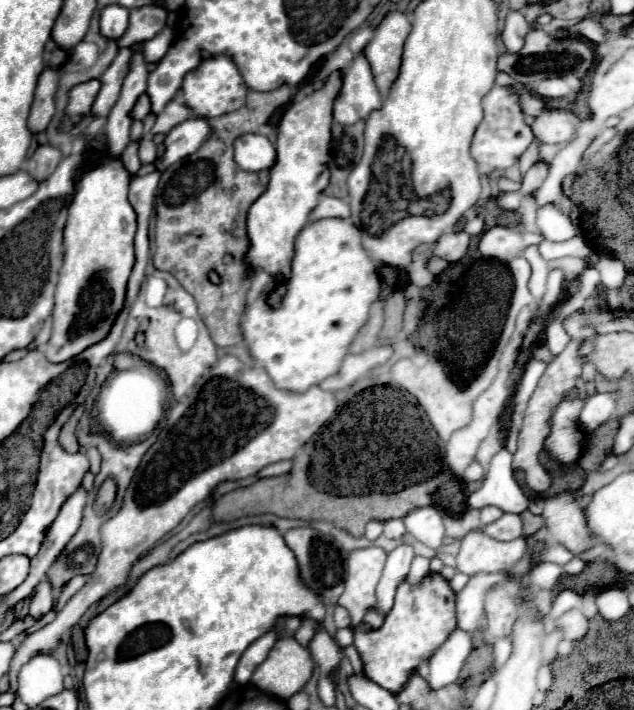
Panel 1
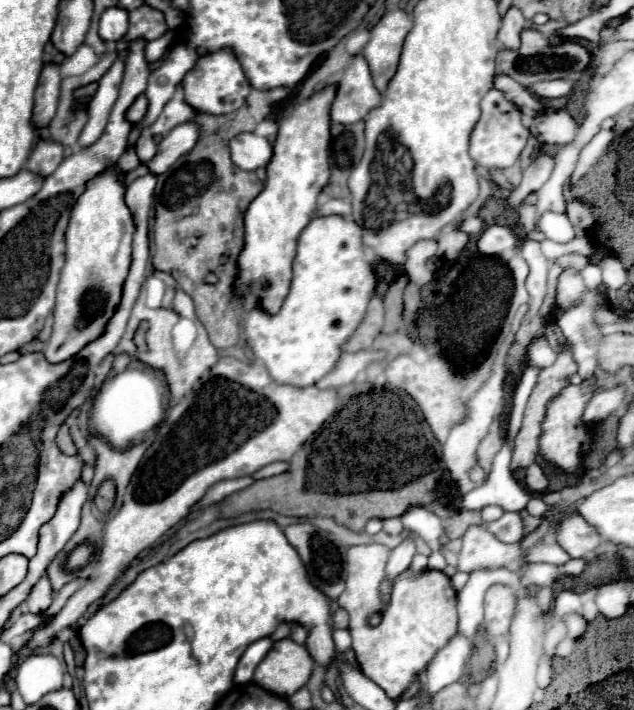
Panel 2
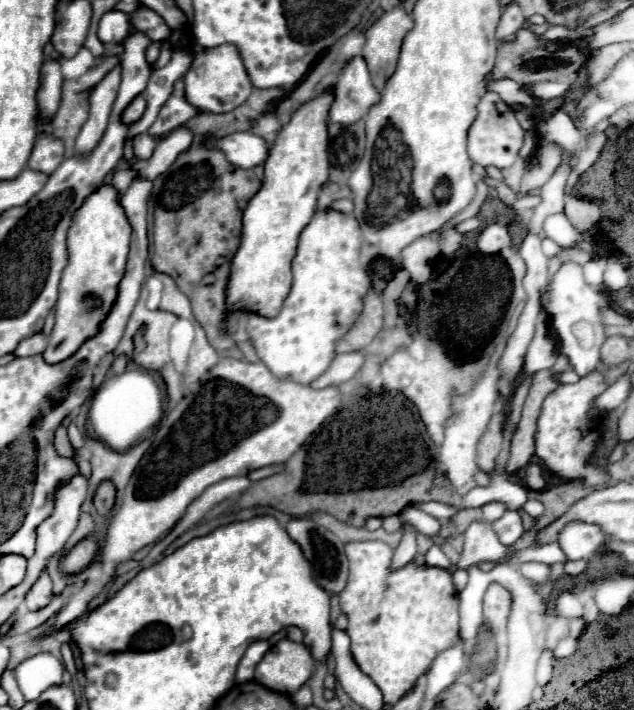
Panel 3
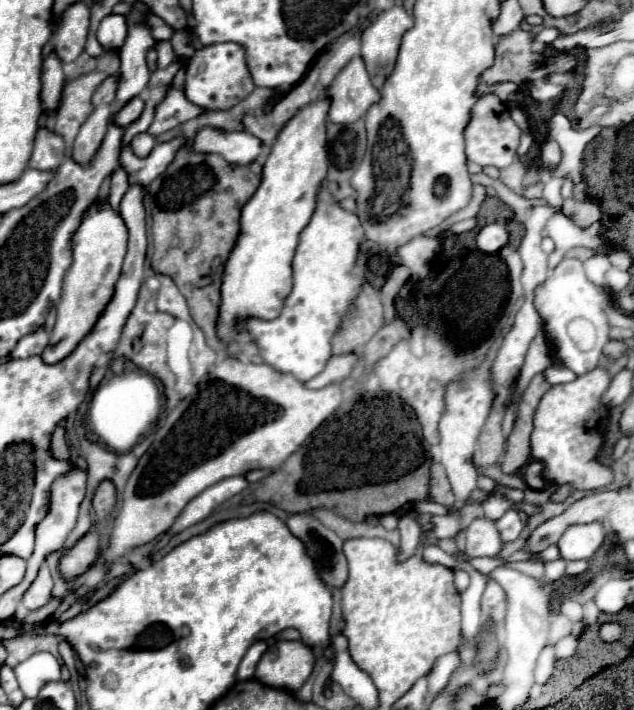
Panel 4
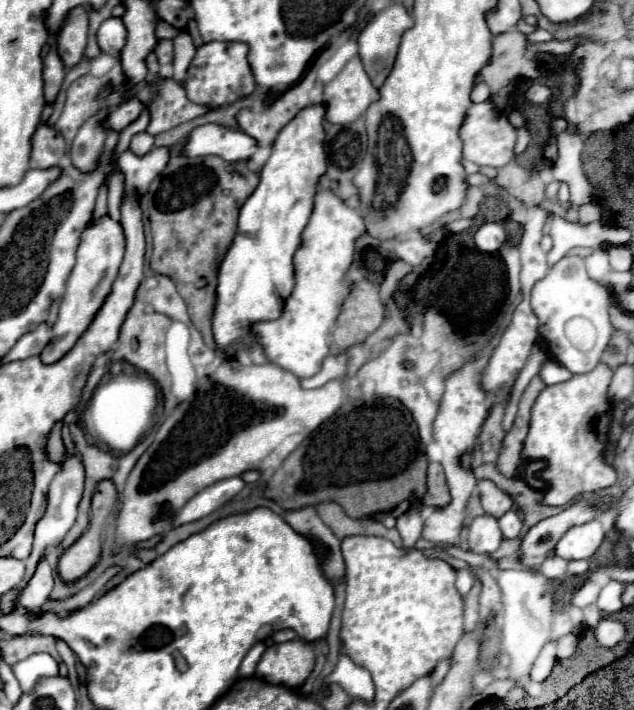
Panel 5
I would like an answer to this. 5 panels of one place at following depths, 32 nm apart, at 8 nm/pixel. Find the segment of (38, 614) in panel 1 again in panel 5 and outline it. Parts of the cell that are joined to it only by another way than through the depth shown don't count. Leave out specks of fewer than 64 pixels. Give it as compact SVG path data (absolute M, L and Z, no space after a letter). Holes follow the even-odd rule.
M42 560L38 564L36 574L28 582L28 586L22 590L20 604L28 610L38 610L50 600L50 592L52 592L52 570L48 562Z

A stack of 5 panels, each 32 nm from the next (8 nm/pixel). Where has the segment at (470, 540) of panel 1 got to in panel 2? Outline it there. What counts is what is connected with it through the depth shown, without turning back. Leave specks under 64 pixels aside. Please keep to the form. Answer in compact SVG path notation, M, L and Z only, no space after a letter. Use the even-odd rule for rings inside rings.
M472 526L462 538L462 550L458 554L458 570L498 570L504 566L514 566L522 560L524 550L518 544L504 544L494 538L486 526Z

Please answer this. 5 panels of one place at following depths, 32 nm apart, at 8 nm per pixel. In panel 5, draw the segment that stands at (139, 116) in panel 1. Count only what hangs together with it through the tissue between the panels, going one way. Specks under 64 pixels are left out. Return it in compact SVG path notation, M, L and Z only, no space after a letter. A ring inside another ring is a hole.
M130 98L124 104L120 104L116 110L110 112L110 116L106 118L106 128L114 128L114 130L124 130L130 122L134 122L140 112L142 112L142 102L138 98Z

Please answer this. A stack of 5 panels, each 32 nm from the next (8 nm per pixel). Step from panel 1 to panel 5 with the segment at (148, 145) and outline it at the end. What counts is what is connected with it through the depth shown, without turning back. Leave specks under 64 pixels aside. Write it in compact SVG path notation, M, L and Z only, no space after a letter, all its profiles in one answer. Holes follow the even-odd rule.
M146 132L136 134L136 136L132 138L132 142L130 142L130 150L132 150L136 156L148 154L148 152L152 150L152 146L154 146L154 140L152 140L152 138L154 138L154 136L150 136L150 134L146 134Z

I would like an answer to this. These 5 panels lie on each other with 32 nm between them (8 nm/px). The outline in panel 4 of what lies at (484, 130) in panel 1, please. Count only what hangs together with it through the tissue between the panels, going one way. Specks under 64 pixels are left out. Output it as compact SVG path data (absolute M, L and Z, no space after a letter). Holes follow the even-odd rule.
M486 94L480 98L474 106L472 120L464 132L466 136L466 156L470 162L476 162L480 166L496 166L496 168L506 168L516 160L516 150L520 146L520 134L522 130L518 124L512 120L508 108L500 102L496 94Z

